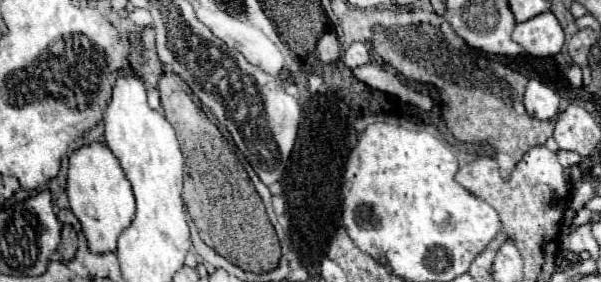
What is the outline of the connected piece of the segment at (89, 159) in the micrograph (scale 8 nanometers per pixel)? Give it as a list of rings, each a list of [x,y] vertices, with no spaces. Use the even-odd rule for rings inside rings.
[[[92,142],[70,154],[66,192],[92,252],[114,252],[120,232],[132,222],[134,194],[118,158],[106,144]]]

